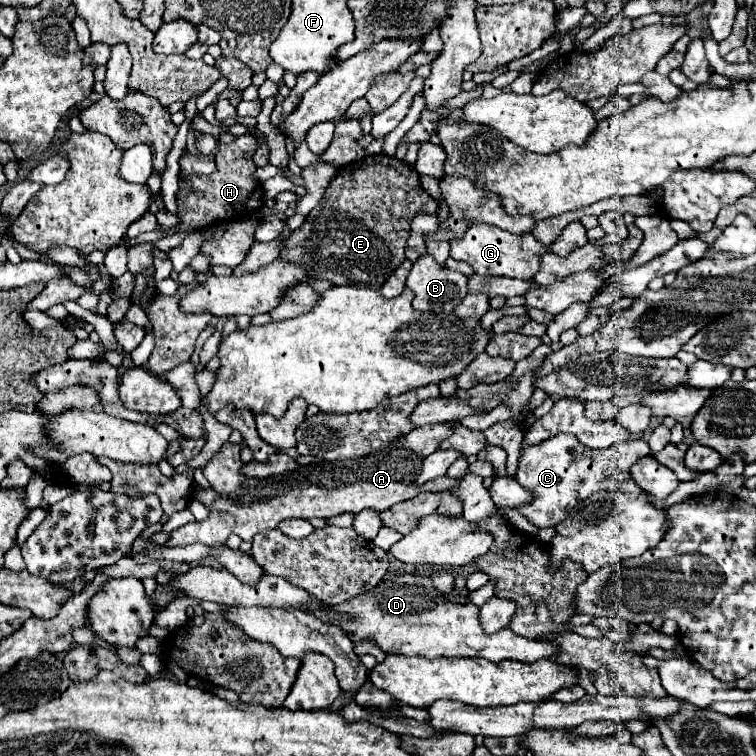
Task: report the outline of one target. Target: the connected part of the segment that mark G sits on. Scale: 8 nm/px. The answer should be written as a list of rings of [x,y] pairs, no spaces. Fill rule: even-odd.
[[[471,221],[463,237],[451,241],[451,257],[469,263],[479,275],[497,275],[497,277],[517,277],[529,281],[539,269],[539,255],[549,251],[541,241],[537,241],[531,233],[513,235],[495,225],[475,223]]]

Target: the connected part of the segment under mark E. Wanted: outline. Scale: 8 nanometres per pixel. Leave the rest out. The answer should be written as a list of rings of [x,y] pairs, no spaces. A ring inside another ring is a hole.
[[[383,153],[363,157],[337,171],[305,223],[285,239],[279,257],[301,265],[309,277],[379,291],[405,261],[411,221],[419,213],[435,213],[437,207],[409,163]]]

